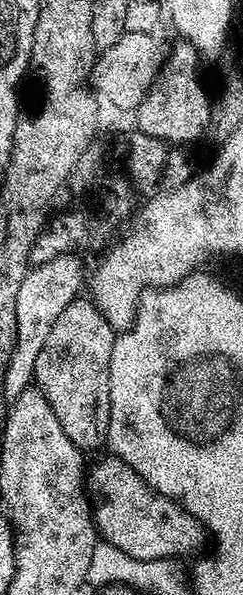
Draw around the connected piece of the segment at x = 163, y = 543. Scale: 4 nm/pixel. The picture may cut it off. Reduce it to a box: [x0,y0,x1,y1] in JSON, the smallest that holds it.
[88,454,208,562]

